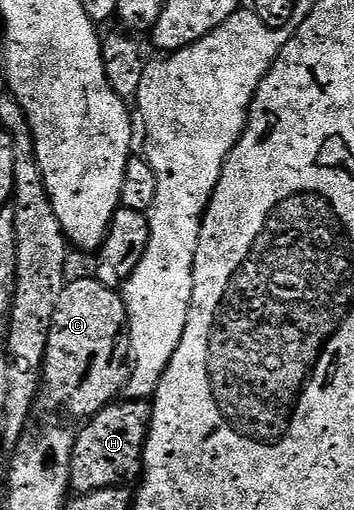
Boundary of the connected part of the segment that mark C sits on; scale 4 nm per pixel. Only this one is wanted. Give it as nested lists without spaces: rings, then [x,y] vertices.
[[[93,275],[68,280],[61,291],[49,343],[43,360],[41,397],[51,405],[63,405],[71,417],[90,419],[128,388],[133,350],[122,292],[102,285]]]

